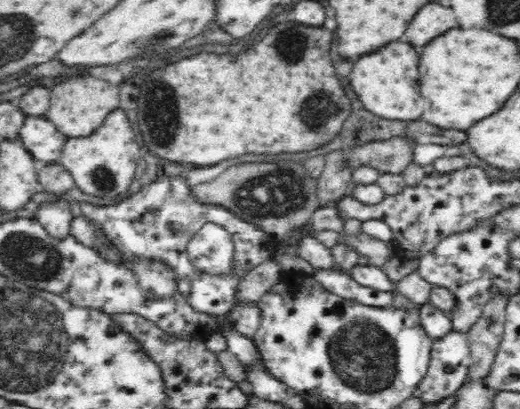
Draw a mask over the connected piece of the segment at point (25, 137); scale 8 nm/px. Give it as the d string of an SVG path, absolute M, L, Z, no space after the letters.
M26 117L17 142L28 150L38 166L44 166L58 160L65 138L55 130L51 122L41 118Z

